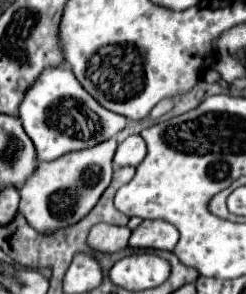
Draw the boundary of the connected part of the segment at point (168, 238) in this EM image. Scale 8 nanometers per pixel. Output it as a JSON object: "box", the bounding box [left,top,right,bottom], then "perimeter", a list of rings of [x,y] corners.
{"box":[129,220,179,250],"perimeter":[[[145,220],[139,224],[129,240],[133,248],[155,248],[155,250],[173,250],[179,242],[179,232],[173,224],[163,220]]]}

